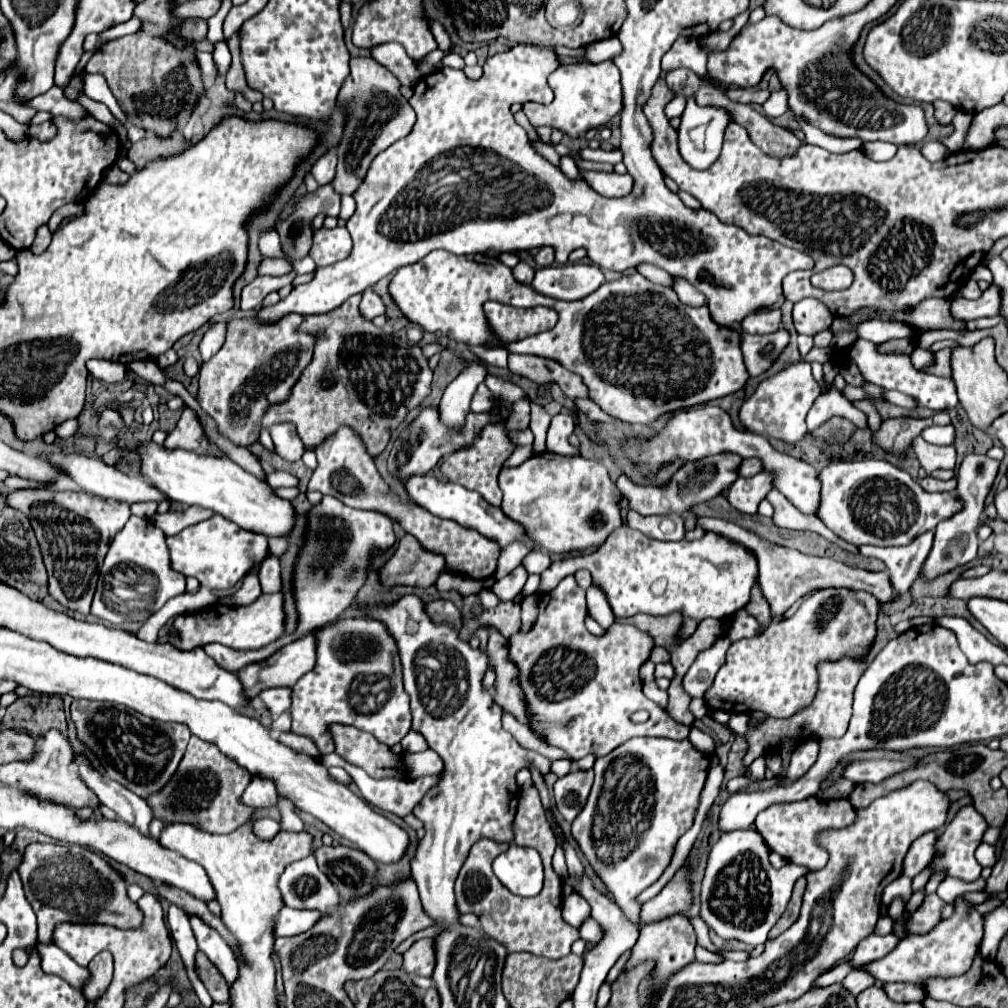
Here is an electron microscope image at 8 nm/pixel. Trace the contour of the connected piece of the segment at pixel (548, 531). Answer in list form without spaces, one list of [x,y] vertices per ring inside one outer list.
[[[545,451],[519,467],[501,469],[499,487],[503,491],[501,509],[505,515],[521,523],[539,547],[553,553],[601,547],[623,523],[617,507],[619,491],[609,479],[607,469],[597,461]]]

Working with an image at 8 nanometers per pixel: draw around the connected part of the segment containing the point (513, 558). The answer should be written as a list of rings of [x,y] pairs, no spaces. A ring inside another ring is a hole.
[[[509,545],[505,549],[501,549],[499,561],[497,561],[497,571],[495,571],[495,579],[501,579],[505,575],[509,575],[517,565],[521,565],[523,557],[529,553],[529,549],[525,545]]]

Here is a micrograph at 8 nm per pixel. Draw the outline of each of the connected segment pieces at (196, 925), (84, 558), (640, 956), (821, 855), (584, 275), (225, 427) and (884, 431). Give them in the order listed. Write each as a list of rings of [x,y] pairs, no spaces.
[[[191,915],[189,921],[191,921],[193,933],[195,933],[199,951],[203,951],[203,953],[213,961],[213,965],[225,975],[227,983],[231,985],[231,983],[237,979],[237,959],[235,959],[231,947],[229,947],[229,945],[225,943],[225,939],[223,939],[213,927],[209,927],[201,917]]]
[[[15,489],[5,497],[5,505],[21,511],[35,531],[43,561],[49,573],[49,595],[63,607],[89,615],[97,577],[111,539],[125,527],[131,517],[129,505],[111,507],[105,501],[91,499],[87,493],[55,489]]]
[[[675,913],[667,919],[661,919],[653,925],[645,925],[641,929],[641,935],[639,935],[639,941],[633,945],[631,949],[631,957],[629,961],[625,963],[623,971],[627,969],[633,969],[645,961],[653,961],[653,971],[651,971],[651,979],[657,979],[655,983],[657,985],[663,985],[667,983],[669,977],[673,977],[677,971],[681,971],[683,967],[687,967],[689,963],[695,961],[695,945],[697,945],[697,935],[695,935],[695,929],[689,921],[687,915],[681,915],[681,913]]]
[[[809,797],[805,801],[791,801],[791,803],[775,803],[761,811],[755,819],[757,829],[765,837],[771,851],[779,853],[789,863],[807,867],[809,871],[819,871],[827,865],[827,853],[815,845],[815,833],[829,827],[845,827],[851,825],[855,819],[855,807],[847,799],[817,799]]]
[[[573,263],[573,265],[549,265],[535,271],[531,287],[547,297],[577,301],[591,295],[599,285],[605,283],[603,271],[593,263]]]
[[[257,313],[241,319],[233,319],[227,323],[225,343],[219,353],[201,365],[199,369],[199,393],[197,403],[199,407],[215,421],[219,433],[229,439],[237,447],[249,449],[253,443],[259,441],[261,433],[261,419],[271,405],[285,403],[291,397],[295,383],[299,381],[301,373],[313,359],[313,335],[299,333],[297,327],[301,323],[301,315],[289,313],[275,323],[261,323]]]
[[[935,413],[927,419],[911,419],[911,417],[899,417],[899,419],[887,419],[881,423],[879,431],[873,431],[873,443],[879,445],[883,451],[905,459],[905,451],[911,449],[913,439],[921,435],[923,429],[939,423],[951,423],[947,413]]]

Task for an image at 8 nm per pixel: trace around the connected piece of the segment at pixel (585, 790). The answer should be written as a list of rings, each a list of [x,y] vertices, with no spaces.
[[[577,769],[569,775],[557,779],[555,783],[555,803],[557,811],[563,815],[567,823],[573,823],[573,819],[581,813],[585,807],[585,801],[589,799],[593,785],[593,769]]]

